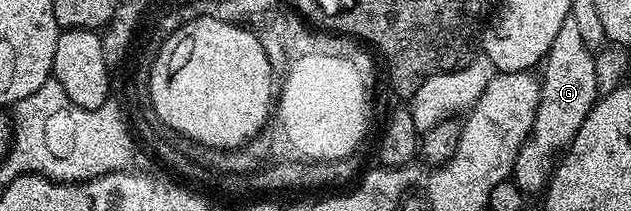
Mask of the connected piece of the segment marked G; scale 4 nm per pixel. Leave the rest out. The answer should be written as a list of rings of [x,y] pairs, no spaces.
[[[570,16],[565,19],[565,23],[561,23],[561,31],[557,31],[553,47],[549,47],[542,69],[535,122],[527,142],[519,148],[513,170],[515,184],[527,195],[542,194],[546,190],[557,158],[575,138],[581,123],[585,123],[601,93],[597,83],[595,53],[585,43],[585,39],[581,39],[581,31]]]

